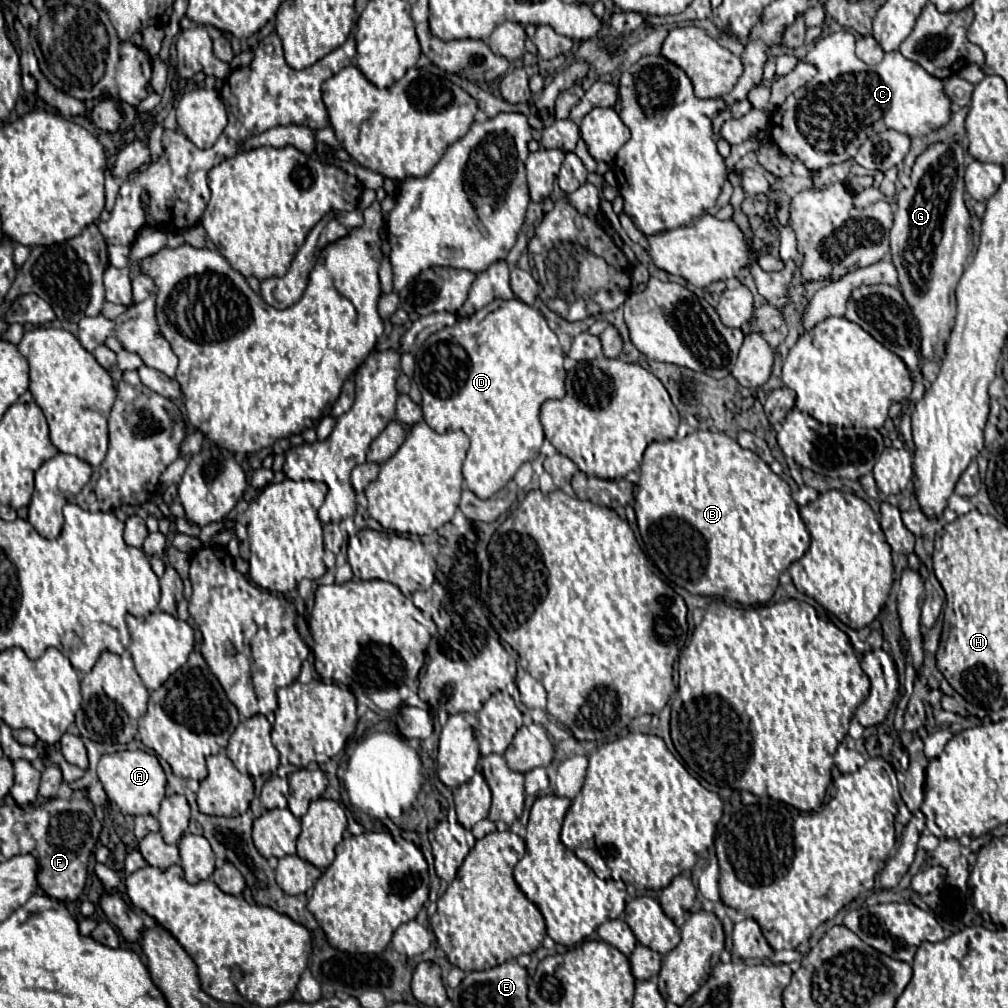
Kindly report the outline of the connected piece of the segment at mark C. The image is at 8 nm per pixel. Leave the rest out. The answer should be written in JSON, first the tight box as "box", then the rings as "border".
{"box":[768,29,952,169],"border":[[[846,29],[818,39],[802,59],[804,63],[814,65],[818,73],[802,89],[790,93],[784,105],[778,107],[770,117],[772,119],[772,123],[768,123],[770,141],[778,145],[782,153],[794,153],[794,157],[798,157],[808,169],[822,169],[826,165],[852,159],[862,143],[860,137],[864,137],[866,127],[876,127],[878,121],[882,121],[888,129],[906,133],[908,137],[924,137],[926,133],[946,125],[950,119],[952,103],[944,95],[940,79],[926,73],[916,61],[902,57],[900,51],[886,53],[876,67],[870,67],[856,57],[854,45],[856,39]]]}

